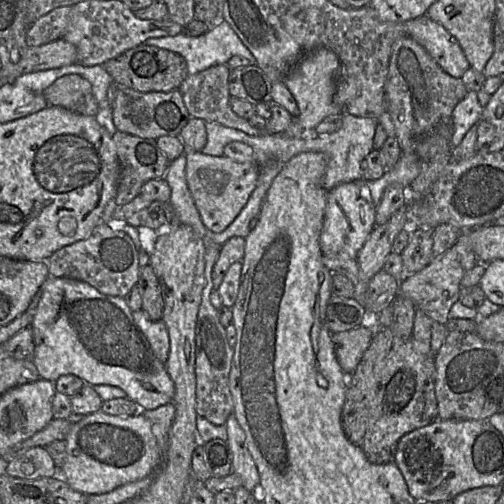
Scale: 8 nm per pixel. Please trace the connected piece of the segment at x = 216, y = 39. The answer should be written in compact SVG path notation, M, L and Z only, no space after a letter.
M221 19L212 24L210 29L200 36L191 37L181 33L175 36L150 38L142 44L157 46L180 54L187 62L188 75L198 73L211 66L226 64L235 55L248 59L250 64L256 64L256 59L251 51L243 44L231 26Z

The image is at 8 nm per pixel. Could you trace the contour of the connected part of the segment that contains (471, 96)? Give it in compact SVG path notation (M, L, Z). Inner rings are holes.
M469 91L453 110L451 151L460 145L468 130L482 119L483 107L475 91Z

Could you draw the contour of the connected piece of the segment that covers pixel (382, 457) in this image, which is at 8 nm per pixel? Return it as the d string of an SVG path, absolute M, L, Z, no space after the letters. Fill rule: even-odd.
M391 329L375 332L354 372L347 374L347 389L341 412L341 425L347 439L364 453L372 464L394 462L399 440L407 433L427 426L438 418L435 395L435 356L418 352L412 339L402 340Z

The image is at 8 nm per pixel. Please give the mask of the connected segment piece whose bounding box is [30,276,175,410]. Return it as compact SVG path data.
M49 276L40 289L42 291L42 296L38 303L33 321L30 325L35 345L34 357L32 359L32 362L36 366L40 378L55 382L62 375L73 374L82 379L84 381L84 385L89 384L93 386L104 384L116 386L126 392L127 398L134 401L139 406L139 410L153 410L173 401L175 386L166 371L165 364L155 356L148 339L135 323L132 314L133 311L128 307L123 297L103 294L84 281L63 277L58 278L54 276Z

